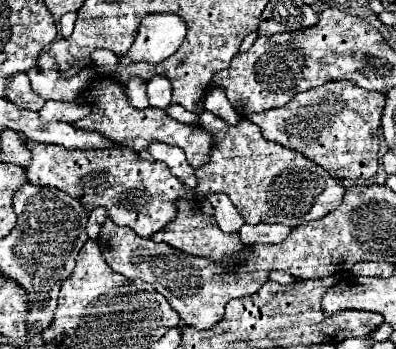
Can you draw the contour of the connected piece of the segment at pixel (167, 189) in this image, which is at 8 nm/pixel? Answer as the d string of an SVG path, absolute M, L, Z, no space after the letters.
M29 141L33 153L31 165L25 169L33 185L49 185L77 197L85 211L107 207L109 217L117 225L131 227L139 237L151 237L175 219L179 199L197 199L195 189L189 189L181 179L173 177L165 163L143 159L129 147L107 151L71 151L59 145L43 145Z

